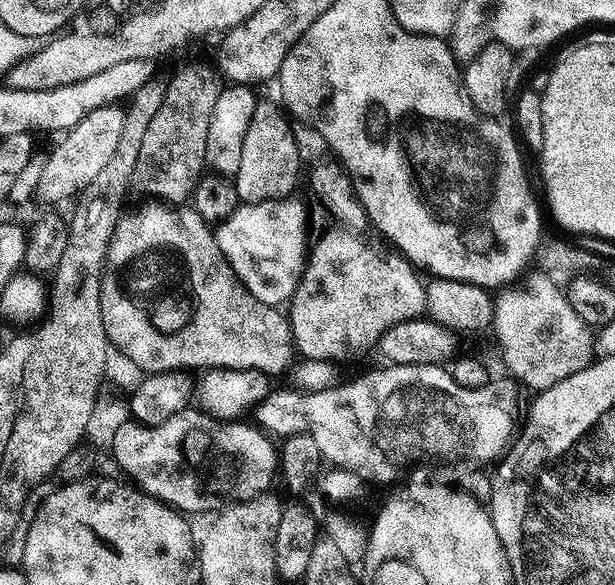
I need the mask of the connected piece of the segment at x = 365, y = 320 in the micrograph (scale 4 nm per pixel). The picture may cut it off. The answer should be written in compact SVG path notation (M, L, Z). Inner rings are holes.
M320 160L314 163L310 167L311 175L308 178L306 175L305 182L311 185L316 200L337 221L344 222L347 226L335 226L332 230L325 231L316 242L314 239L307 255L307 265L303 267L303 275L289 303L291 335L295 338L296 351L304 359L359 358L366 350L374 351L378 347L379 337L393 324L401 324L405 320L422 318L426 315L426 285L424 279L421 280L415 275L416 267L402 254L388 248L382 241L379 243L367 238L365 231L354 230L351 227L364 225L363 205L355 197L351 175L338 161L327 161Z

